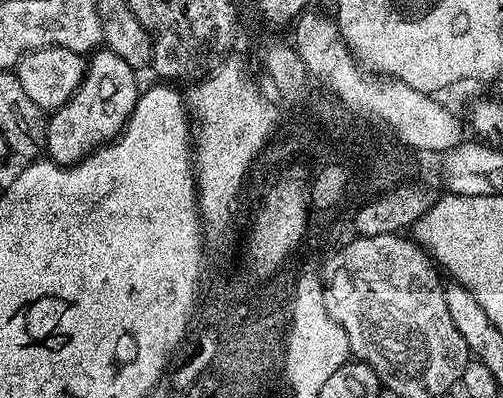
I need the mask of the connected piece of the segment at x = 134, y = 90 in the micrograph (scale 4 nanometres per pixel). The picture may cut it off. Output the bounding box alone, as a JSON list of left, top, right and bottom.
[44,48,142,166]

